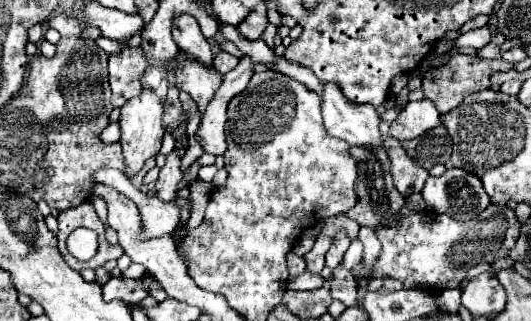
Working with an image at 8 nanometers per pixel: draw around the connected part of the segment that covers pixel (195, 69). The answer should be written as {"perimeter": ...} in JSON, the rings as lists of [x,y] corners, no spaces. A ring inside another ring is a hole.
{"perimeter":[[[179,52],[177,60],[181,62],[181,70],[177,70],[177,86],[197,102],[197,108],[203,116],[207,104],[221,86],[221,76],[211,74],[211,70],[203,70],[199,62],[191,62],[183,52]]]}

